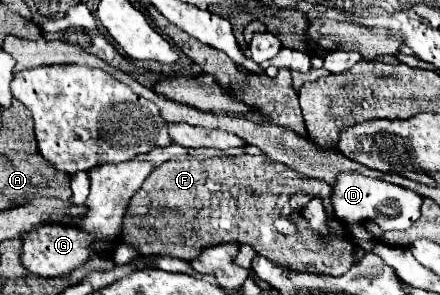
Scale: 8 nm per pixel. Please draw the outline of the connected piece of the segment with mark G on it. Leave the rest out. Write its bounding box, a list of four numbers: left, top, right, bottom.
[20,159,152,277]

